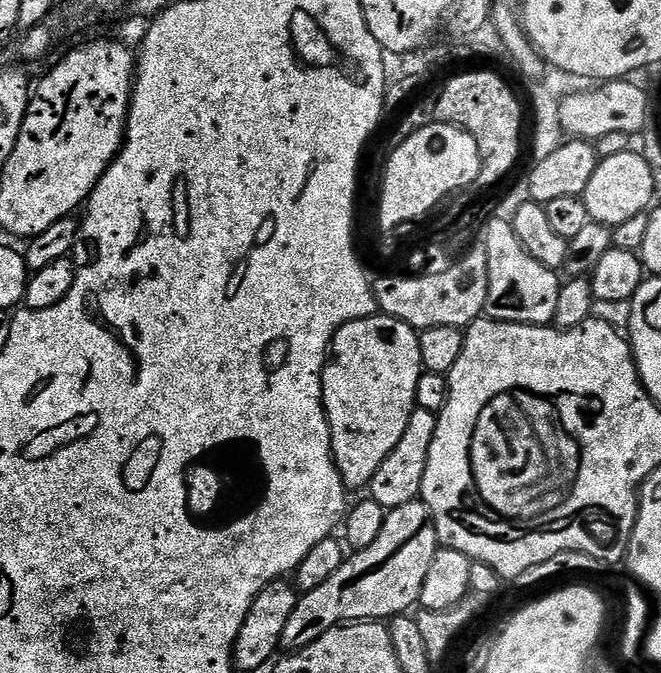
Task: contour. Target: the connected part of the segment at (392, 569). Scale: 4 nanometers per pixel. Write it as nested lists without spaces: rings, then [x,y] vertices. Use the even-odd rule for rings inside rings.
[[[411,500],[406,506],[398,506],[388,512],[386,522],[382,526],[382,534],[374,538],[374,546],[353,551],[345,559],[342,566],[338,566],[335,574],[330,574],[322,586],[303,593],[294,606],[294,614],[290,614],[290,622],[286,622],[286,630],[282,630],[280,648],[285,653],[299,652],[308,648],[322,634],[331,628],[339,628],[345,622],[384,622],[393,616],[407,613],[417,607],[422,594],[422,582],[426,582],[426,574],[430,570],[430,562],[434,562],[438,551],[436,527],[432,515],[423,500]]]

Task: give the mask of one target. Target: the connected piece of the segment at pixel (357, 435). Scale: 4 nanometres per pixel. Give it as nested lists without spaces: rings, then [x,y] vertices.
[[[377,314],[354,322],[346,322],[332,336],[328,363],[324,365],[322,390],[324,413],[332,435],[332,461],[336,463],[344,488],[364,488],[371,485],[378,466],[386,462],[390,450],[398,446],[410,414],[417,407],[418,378],[424,373],[420,332],[393,316]]]

